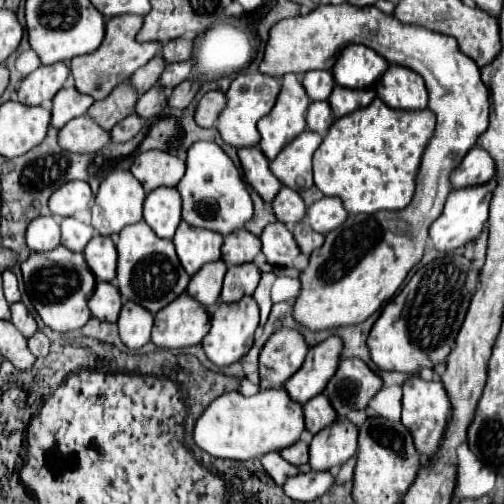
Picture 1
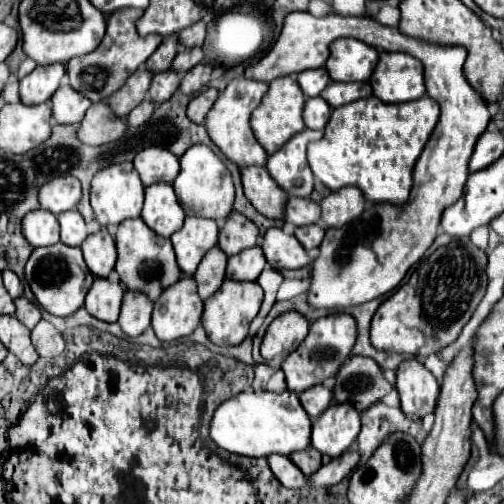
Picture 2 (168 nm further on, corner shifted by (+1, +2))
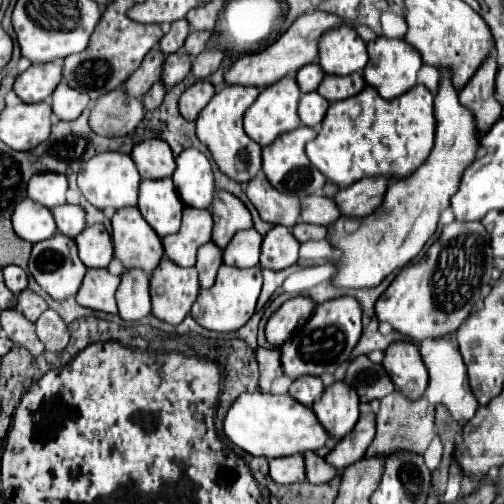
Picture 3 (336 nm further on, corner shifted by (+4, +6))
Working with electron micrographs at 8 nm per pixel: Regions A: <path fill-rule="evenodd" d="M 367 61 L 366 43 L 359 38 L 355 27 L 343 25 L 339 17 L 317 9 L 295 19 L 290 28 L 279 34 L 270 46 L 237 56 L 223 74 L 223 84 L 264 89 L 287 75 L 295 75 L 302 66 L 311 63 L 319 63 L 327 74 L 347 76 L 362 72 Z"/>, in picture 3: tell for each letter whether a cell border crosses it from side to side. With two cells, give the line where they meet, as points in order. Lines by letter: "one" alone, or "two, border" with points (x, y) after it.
A: two, border (342, 25), (331, 27), (319, 37), (317, 41), (318, 62)

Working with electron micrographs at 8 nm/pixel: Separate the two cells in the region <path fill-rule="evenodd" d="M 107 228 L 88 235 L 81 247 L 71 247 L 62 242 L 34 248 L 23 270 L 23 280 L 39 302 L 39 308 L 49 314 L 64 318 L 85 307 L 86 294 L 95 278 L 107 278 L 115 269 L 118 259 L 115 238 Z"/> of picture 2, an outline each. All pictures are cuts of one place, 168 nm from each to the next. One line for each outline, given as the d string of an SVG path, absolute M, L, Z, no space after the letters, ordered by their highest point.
M106 229L88 235L81 244L86 266L95 278L107 278L115 269L118 259L115 238Z
M62 242L34 248L23 270L23 280L39 302L39 308L49 314L64 318L85 307L86 294L92 287L95 277L88 270L81 247L71 247Z

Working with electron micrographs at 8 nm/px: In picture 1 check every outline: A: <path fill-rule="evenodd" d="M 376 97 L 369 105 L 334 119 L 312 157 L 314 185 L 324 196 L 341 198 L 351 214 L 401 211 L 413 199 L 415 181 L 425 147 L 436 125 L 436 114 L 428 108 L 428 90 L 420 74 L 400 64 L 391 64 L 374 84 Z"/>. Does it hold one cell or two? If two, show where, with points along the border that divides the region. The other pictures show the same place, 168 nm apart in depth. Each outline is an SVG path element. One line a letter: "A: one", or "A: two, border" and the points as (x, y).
A: two, border (376, 97), (394, 108), (427, 108)

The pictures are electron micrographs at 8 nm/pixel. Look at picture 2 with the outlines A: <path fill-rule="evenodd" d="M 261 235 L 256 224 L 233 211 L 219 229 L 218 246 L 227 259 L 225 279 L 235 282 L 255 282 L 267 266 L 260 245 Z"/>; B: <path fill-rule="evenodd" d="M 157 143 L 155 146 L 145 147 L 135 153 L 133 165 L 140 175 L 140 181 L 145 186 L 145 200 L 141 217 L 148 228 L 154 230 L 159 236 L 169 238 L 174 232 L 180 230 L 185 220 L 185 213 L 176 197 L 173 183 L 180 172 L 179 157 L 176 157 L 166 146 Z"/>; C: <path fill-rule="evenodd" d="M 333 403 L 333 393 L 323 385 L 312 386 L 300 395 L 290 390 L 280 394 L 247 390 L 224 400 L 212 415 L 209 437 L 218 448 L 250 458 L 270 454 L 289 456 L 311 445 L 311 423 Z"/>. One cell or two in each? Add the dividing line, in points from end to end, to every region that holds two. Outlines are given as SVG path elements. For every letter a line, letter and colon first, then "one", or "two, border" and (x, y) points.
A: two, border (259, 244), (248, 247), (226, 258)
B: two, border (172, 184), (154, 182), (145, 187)
C: two, border (299, 395), (299, 402), (311, 422)

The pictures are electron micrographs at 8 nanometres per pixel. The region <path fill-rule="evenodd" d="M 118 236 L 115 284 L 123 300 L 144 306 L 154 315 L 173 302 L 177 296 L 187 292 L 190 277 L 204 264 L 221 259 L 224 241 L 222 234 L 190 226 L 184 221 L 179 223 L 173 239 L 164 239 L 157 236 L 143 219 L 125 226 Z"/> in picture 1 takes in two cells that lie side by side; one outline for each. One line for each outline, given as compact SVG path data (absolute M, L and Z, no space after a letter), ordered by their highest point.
M143 219L125 226L118 236L115 284L123 300L144 306L149 313L155 315L173 302L177 296L187 292L190 276L185 273L179 261L172 239L157 236Z
M181 221L172 241L179 261L190 277L204 264L221 259L224 237L214 230L193 227Z

